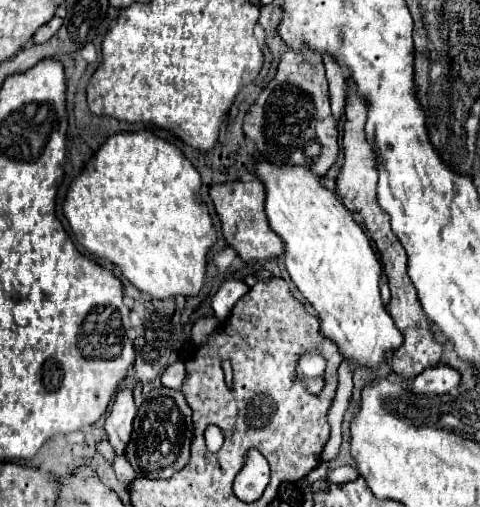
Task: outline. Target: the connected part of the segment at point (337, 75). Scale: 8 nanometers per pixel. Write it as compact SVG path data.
M324 57L324 65L326 65L326 77L330 83L330 101L332 101L332 115L334 119L340 123L340 119L344 117L344 109L346 109L346 91L348 91L348 79L344 77L340 65L336 65L336 61L328 61L328 57Z

